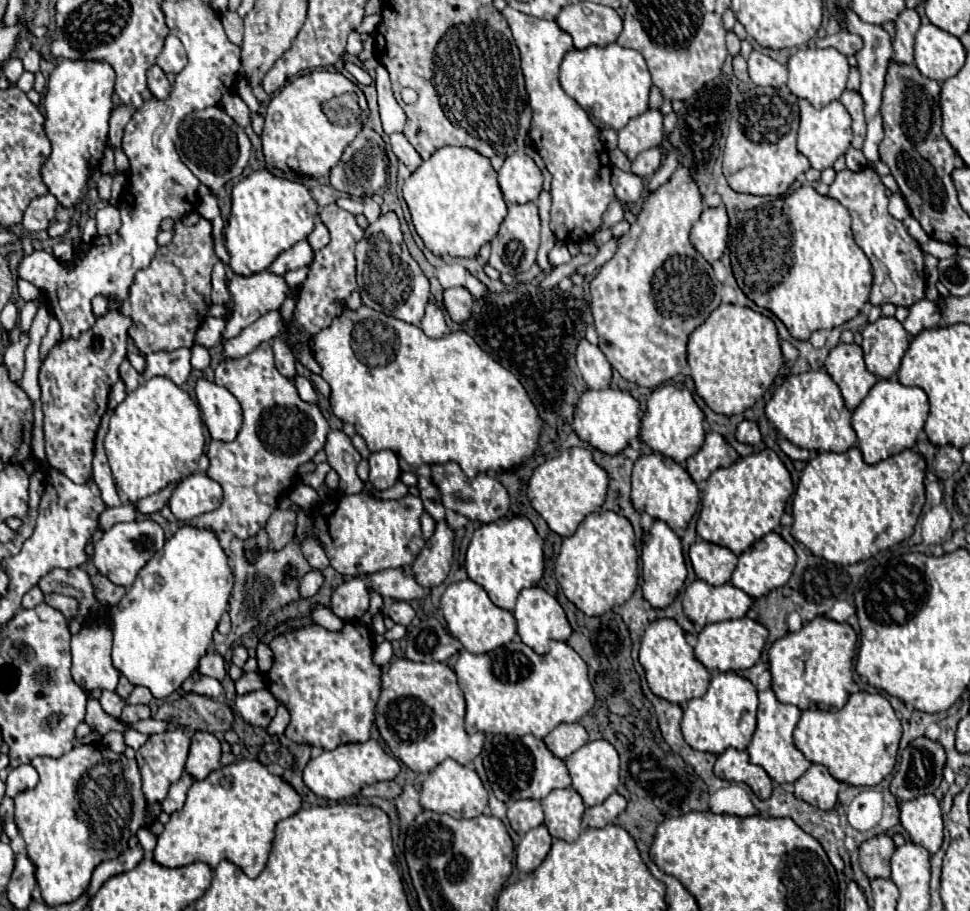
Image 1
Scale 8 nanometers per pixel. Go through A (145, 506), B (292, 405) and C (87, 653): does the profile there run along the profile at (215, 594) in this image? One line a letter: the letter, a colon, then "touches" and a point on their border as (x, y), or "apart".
A: apart
B: touches (203, 528)
C: touches (111, 646)

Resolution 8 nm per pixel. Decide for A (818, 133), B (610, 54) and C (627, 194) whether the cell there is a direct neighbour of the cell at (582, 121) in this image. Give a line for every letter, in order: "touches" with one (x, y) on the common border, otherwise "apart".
A: apart
B: touches (571, 96)
C: touches (611, 184)

